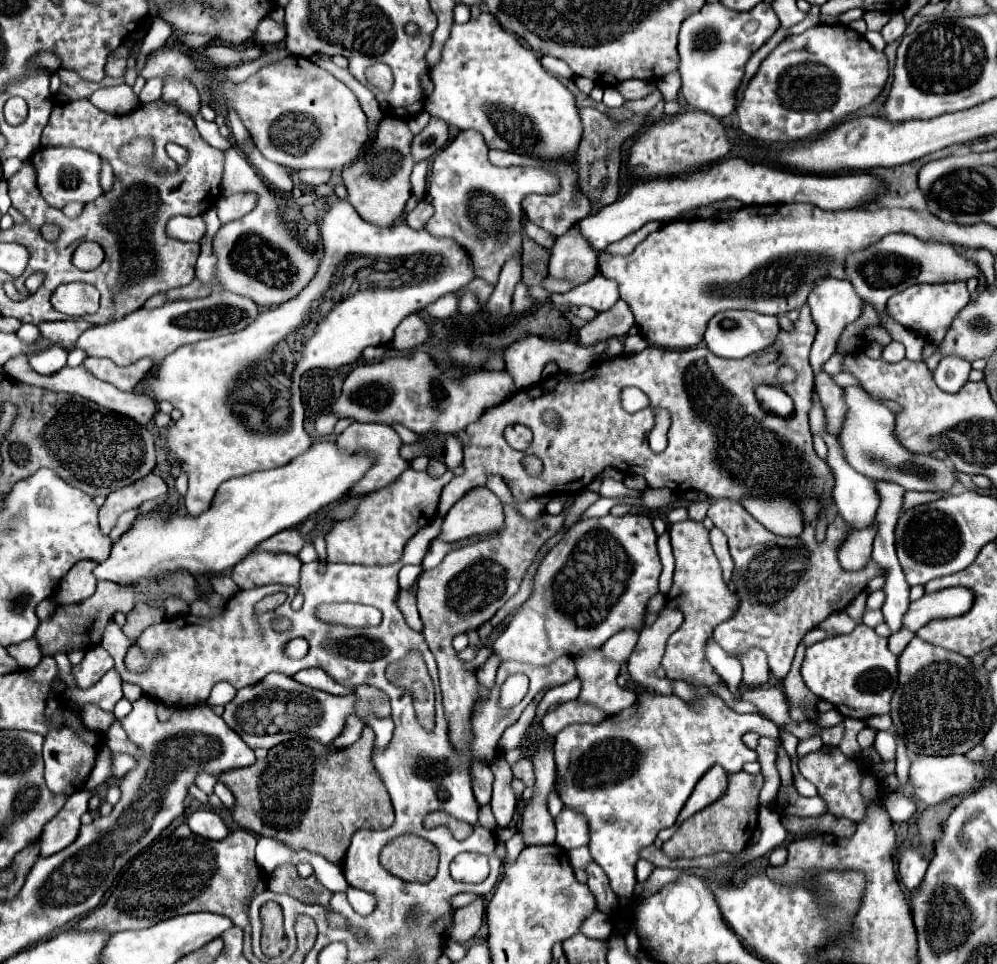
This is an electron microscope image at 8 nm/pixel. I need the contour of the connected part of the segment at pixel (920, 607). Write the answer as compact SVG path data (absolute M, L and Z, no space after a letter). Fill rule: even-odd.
M950 587L910 603L910 609L902 617L902 627L916 633L930 619L960 617L972 609L974 594L964 587Z

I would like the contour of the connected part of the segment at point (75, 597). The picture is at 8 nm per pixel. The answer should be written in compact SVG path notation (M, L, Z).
M80 561L76 563L68 575L64 577L64 583L58 587L58 595L56 595L56 603L82 603L88 597L94 595L94 587L96 587L96 579L92 575L92 569L96 567L96 561Z

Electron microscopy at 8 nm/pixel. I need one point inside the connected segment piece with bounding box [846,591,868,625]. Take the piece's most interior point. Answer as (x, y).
(856, 608)

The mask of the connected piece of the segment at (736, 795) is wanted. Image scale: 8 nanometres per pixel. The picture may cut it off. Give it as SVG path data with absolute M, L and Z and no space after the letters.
M738 771L738 773L728 773L728 787L724 791L724 795L714 801L712 805L708 805L706 809L702 809L700 813L688 817L678 831L662 845L662 851L670 857L670 859L682 859L682 857L702 857L702 855L712 855L716 851L742 851L750 839L752 833L758 827L758 793L764 785L764 777L762 773L758 775L750 775L746 771Z

